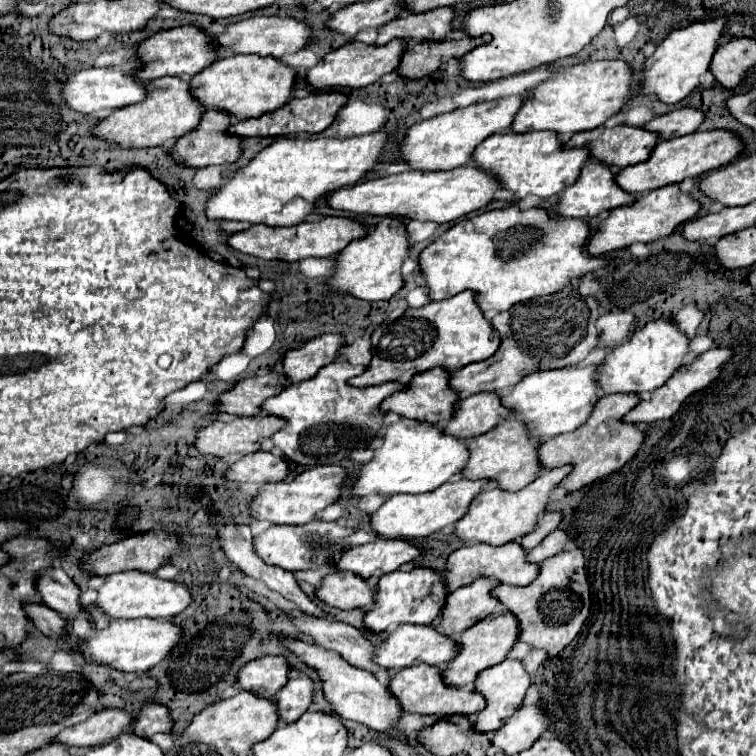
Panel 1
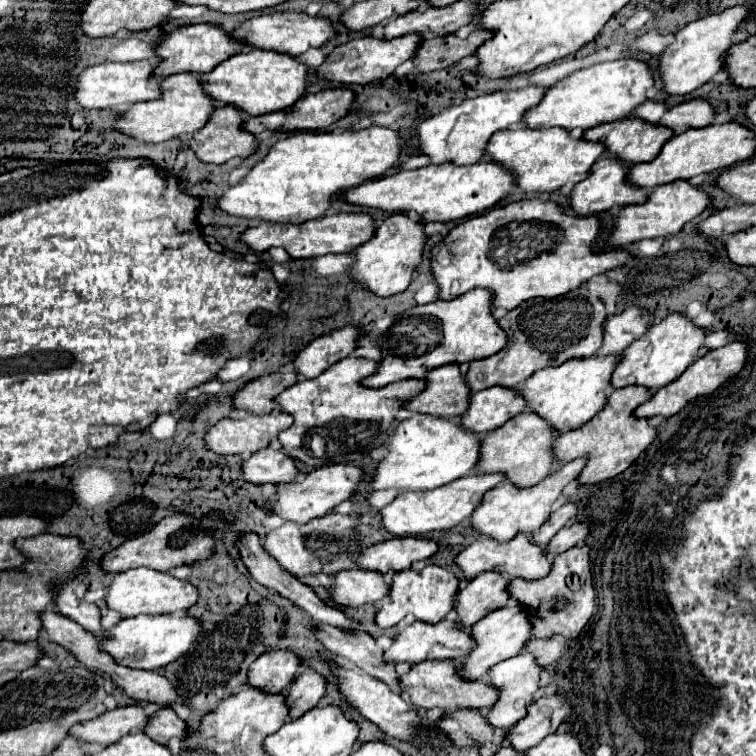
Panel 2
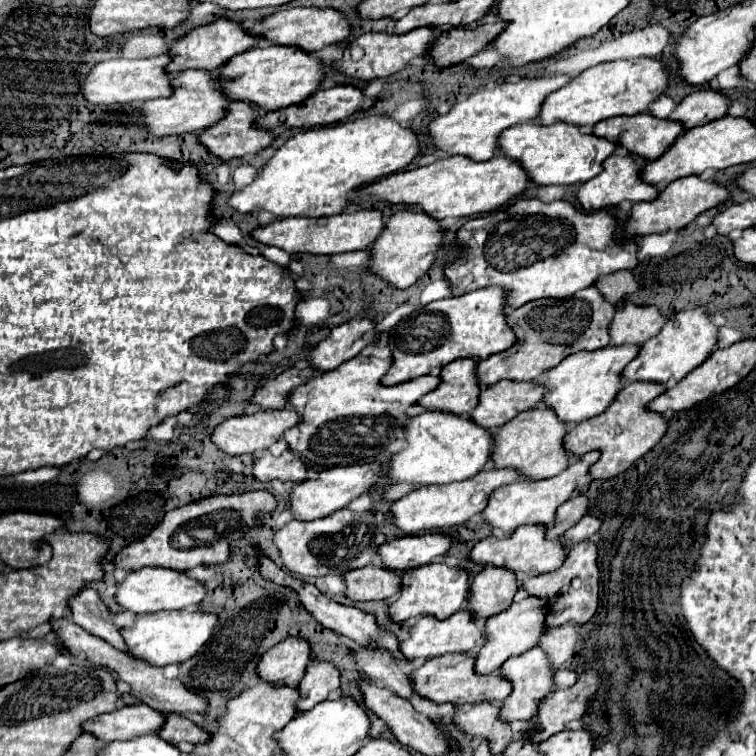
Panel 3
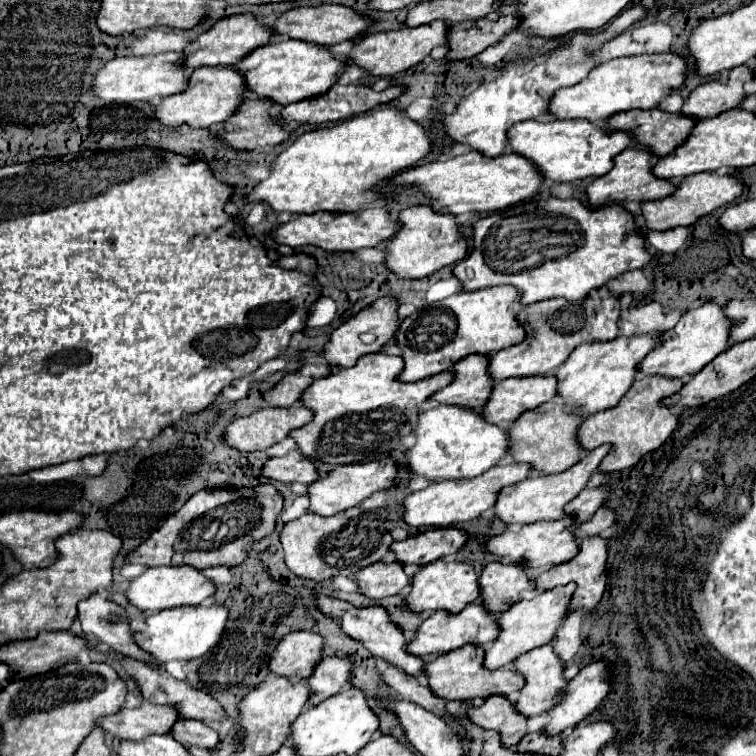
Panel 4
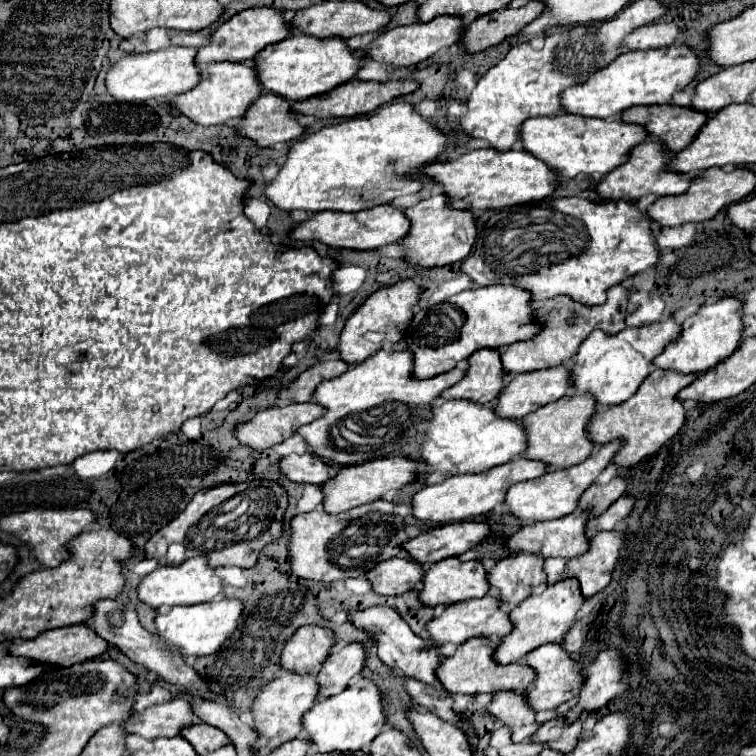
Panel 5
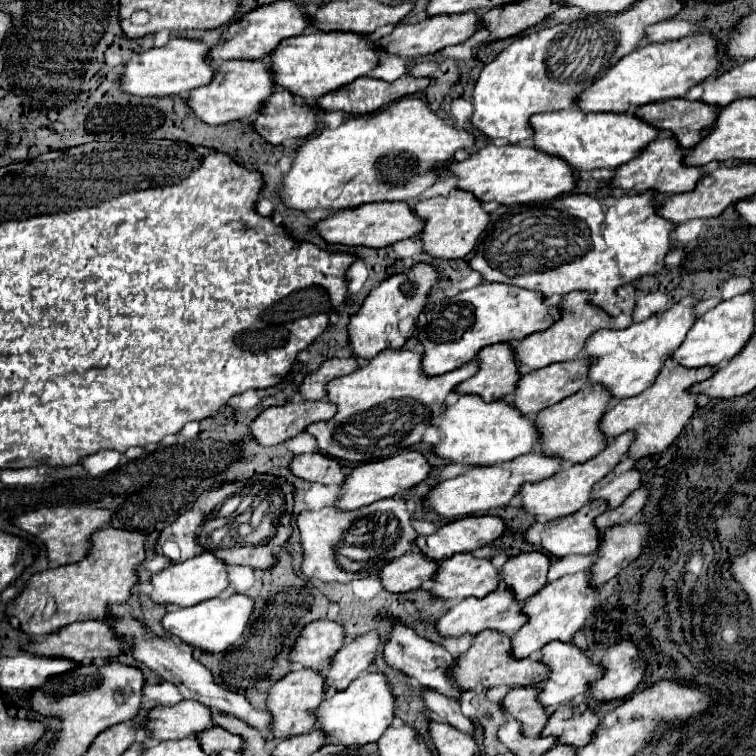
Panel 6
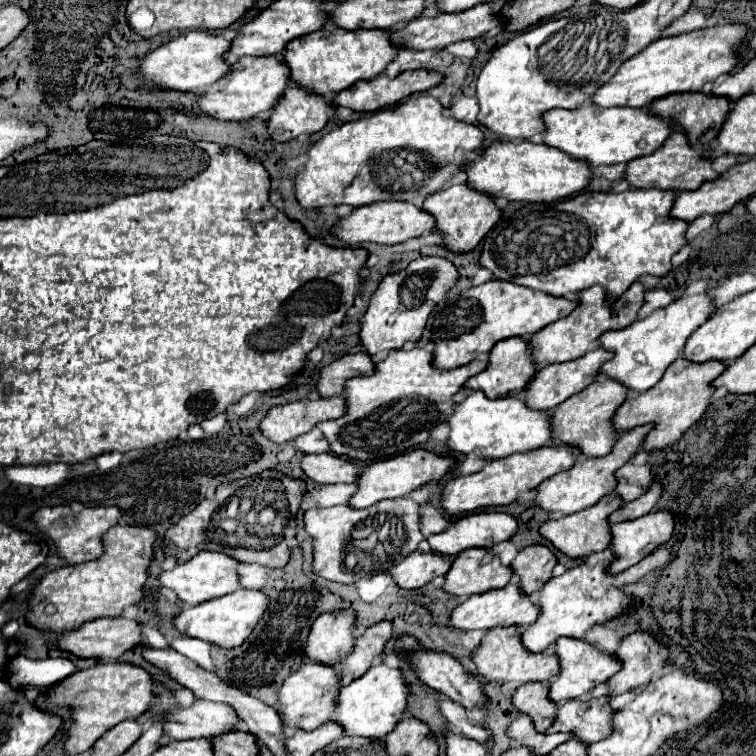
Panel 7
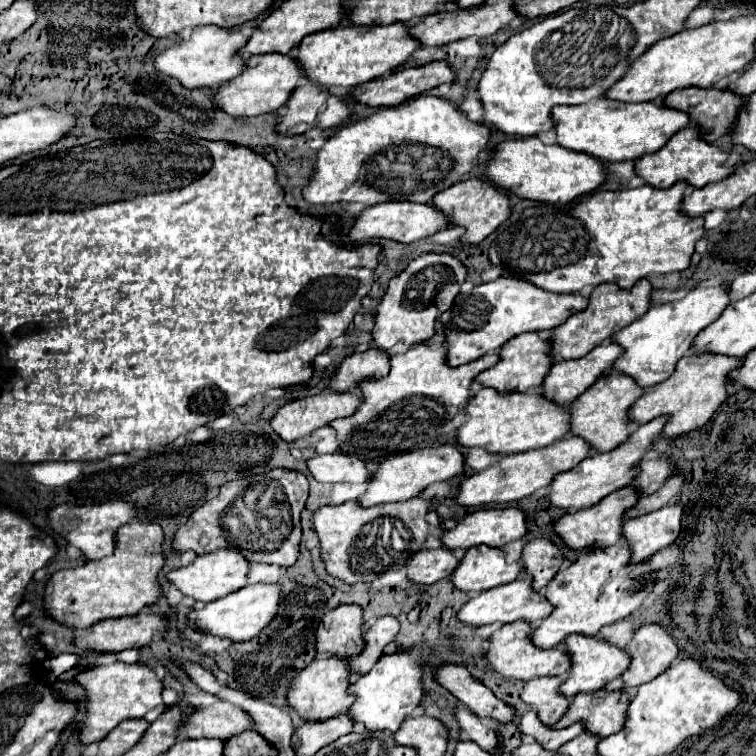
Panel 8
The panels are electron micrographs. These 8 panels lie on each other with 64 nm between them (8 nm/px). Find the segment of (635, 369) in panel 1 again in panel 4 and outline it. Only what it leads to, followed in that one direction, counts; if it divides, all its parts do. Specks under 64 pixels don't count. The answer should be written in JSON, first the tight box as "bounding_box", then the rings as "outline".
{"bounding_box":[640,304,732,380],"outline":[[[704,304],[696,310],[688,310],[680,322],[662,334],[662,344],[652,350],[640,364],[640,372],[650,376],[650,374],[660,374],[668,378],[682,378],[688,380],[704,364],[712,362],[720,352],[730,348],[730,330],[732,330],[732,320],[726,316],[726,304]]]}

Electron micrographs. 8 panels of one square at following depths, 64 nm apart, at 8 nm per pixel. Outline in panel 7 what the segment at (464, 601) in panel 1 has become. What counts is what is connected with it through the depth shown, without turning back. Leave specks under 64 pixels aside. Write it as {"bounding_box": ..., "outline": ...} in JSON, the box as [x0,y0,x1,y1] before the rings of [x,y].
{"bounding_box":[512,544,558,594],"outline":[[[532,544],[518,552],[518,556],[512,562],[512,570],[514,574],[520,576],[522,592],[534,594],[550,580],[556,564],[558,564],[558,558],[548,546]]]}

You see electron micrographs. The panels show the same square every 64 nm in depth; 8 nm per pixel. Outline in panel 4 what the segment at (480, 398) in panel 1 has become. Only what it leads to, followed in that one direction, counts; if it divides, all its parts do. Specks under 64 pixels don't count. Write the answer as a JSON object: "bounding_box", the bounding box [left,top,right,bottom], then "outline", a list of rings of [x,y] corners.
{"bounding_box":[484,376,556,426],"outline":[[[532,376],[528,380],[502,380],[494,386],[484,406],[484,418],[496,426],[510,426],[524,412],[556,398],[556,376]]]}

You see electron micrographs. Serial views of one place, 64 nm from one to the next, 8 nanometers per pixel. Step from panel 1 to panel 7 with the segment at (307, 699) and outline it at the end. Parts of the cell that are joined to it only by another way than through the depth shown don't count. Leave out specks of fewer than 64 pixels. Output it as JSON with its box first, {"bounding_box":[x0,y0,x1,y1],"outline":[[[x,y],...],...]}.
{"bounding_box":[342,620,392,686],"outline":[[[382,620],[378,624],[368,626],[358,638],[354,652],[342,664],[342,684],[348,686],[352,680],[360,678],[370,666],[380,662],[380,654],[384,652],[386,642],[392,636],[392,622]]]}

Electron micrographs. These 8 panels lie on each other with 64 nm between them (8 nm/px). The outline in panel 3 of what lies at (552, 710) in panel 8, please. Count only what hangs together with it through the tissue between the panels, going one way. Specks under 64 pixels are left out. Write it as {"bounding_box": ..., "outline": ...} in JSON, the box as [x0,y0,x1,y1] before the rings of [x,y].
{"bounding_box":[454,704,518,752],"outline":[[[464,704],[458,706],[458,714],[454,722],[466,730],[470,736],[484,736],[490,742],[490,750],[502,752],[518,732],[512,730],[512,724],[504,724],[500,720],[500,704]]]}

